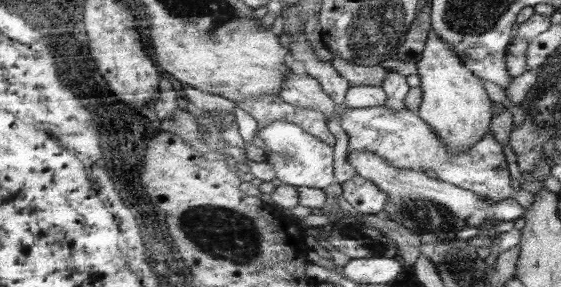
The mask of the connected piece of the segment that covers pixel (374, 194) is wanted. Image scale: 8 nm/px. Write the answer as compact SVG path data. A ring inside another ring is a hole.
M355 176L340 185L342 186L340 195L365 216L381 214L389 200L386 192L383 192L374 182L363 177Z

